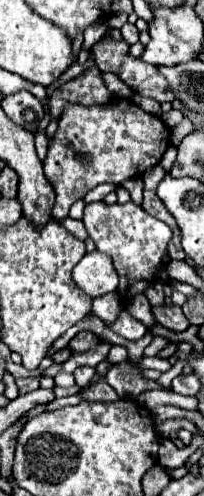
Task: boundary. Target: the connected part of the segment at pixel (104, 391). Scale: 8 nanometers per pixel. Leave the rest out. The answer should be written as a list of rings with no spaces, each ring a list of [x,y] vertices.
[[[99,380],[97,384],[93,384],[87,390],[81,390],[81,396],[83,396],[83,400],[101,400],[101,402],[109,402],[109,400],[119,398],[117,392],[105,380]]]

